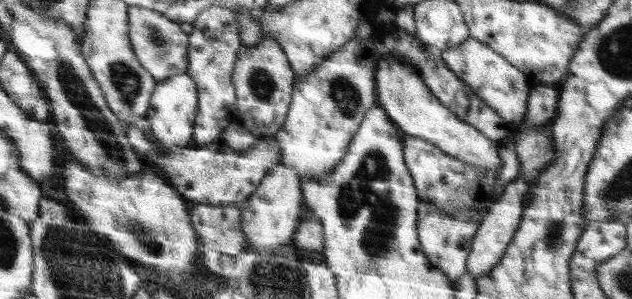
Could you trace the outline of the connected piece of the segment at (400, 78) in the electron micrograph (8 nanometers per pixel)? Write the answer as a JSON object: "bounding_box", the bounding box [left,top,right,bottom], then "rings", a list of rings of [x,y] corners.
{"bounding_box":[377,54,502,172],"rings":[[[391,54],[382,58],[378,64],[377,96],[378,100],[381,101],[380,106],[386,110],[390,120],[399,126],[402,133],[427,140],[436,148],[462,160],[468,166],[476,166],[476,168],[484,168],[484,170],[496,170],[496,172],[502,168],[502,158],[498,152],[499,141],[490,140],[474,125],[459,120],[457,114],[447,105],[441,103],[440,98],[434,97],[430,93],[428,86],[418,77],[417,72],[406,67]]]}

